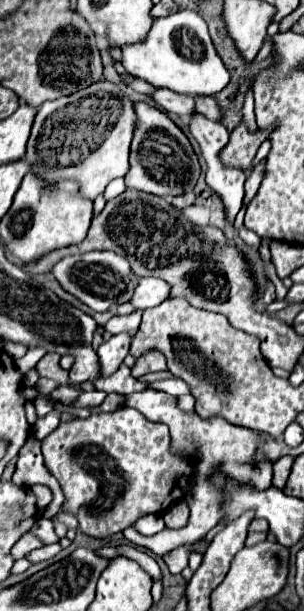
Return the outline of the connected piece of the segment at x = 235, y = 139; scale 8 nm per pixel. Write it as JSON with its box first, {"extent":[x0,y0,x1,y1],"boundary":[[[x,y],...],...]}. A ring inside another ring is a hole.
{"extent":[221,123,273,169],"boundary":[[[241,123],[231,133],[229,145],[221,151],[223,163],[231,165],[231,167],[239,167],[239,169],[249,169],[259,145],[269,139],[269,131],[273,131],[273,127],[257,129],[255,133],[251,133],[249,127],[245,123]]]}

